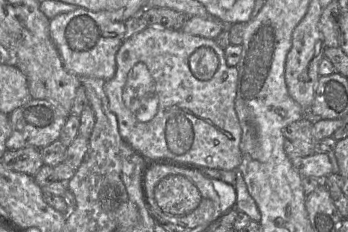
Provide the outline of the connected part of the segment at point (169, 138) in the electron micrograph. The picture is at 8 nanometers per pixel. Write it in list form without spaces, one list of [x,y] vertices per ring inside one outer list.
[[[147,26],[143,31],[125,38],[116,54],[115,75],[105,81],[105,92],[109,100],[109,108],[116,115],[118,128],[123,140],[150,163],[170,162],[179,165],[213,168],[236,171],[241,163],[241,126],[235,112],[234,101],[238,81],[237,67],[227,64],[225,53],[213,39],[187,34],[182,30],[171,30],[160,26]]]

